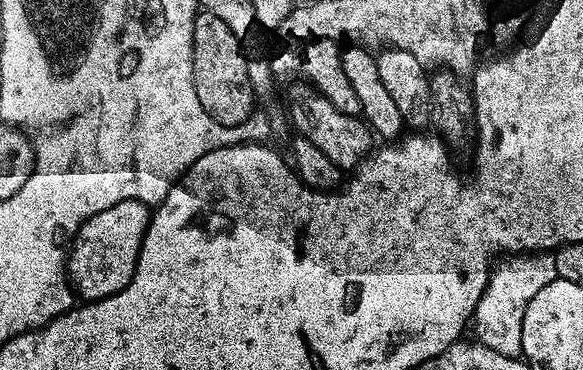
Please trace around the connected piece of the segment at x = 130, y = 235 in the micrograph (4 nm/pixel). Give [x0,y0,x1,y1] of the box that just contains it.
[67,201,149,302]

